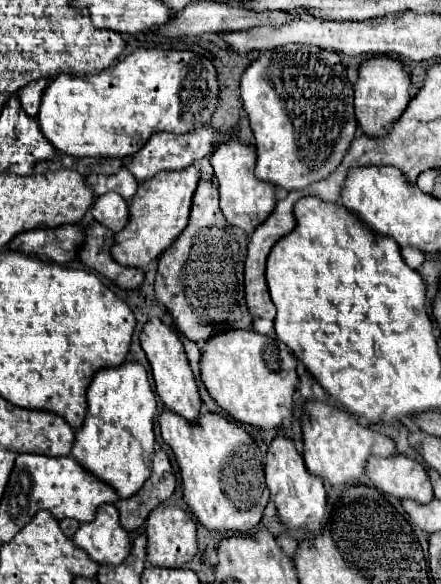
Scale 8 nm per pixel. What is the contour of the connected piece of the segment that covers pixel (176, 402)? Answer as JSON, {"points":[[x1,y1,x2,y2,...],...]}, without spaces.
{"points":[[150,319,140,333,140,345,150,361,156,393,162,399,162,403,166,405,166,409,176,415,182,415,186,421,194,423,200,415,202,401,200,401,196,379,194,379,192,369,188,365,188,359,186,359,186,353,184,353,184,347,182,347,178,333,172,327,164,325,160,319]]}

